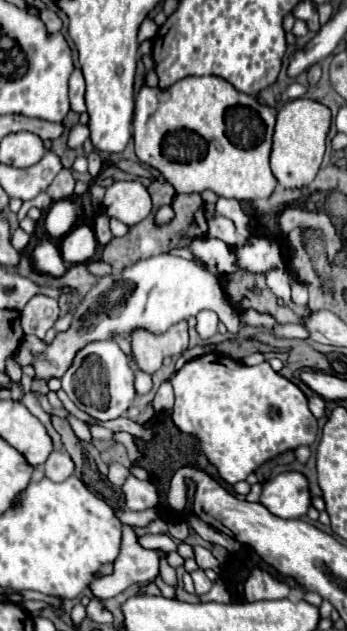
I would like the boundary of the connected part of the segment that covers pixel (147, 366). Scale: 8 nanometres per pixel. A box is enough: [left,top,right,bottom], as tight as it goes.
[132,321,188,375]

